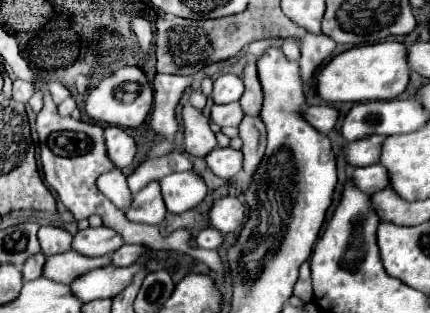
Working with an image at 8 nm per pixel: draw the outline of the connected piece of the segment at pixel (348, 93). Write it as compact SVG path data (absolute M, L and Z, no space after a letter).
M384 41L364 47L352 47L334 57L318 73L318 95L328 103L360 103L376 99L394 99L406 91L410 81L408 67L408 45L398 41Z

